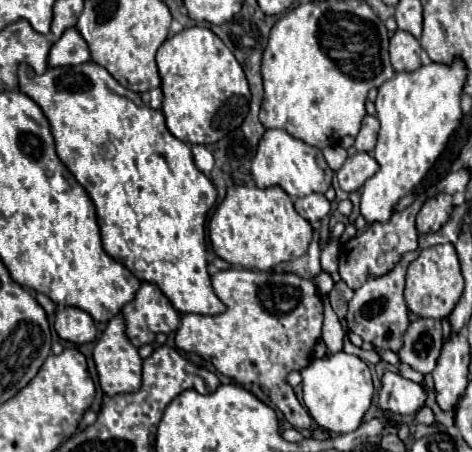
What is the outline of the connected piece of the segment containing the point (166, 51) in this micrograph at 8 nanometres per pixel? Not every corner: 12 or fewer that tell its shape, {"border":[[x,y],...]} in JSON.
{"border":[[210,28],[158,48],[166,126],[214,144],[244,122],[244,70]]}

